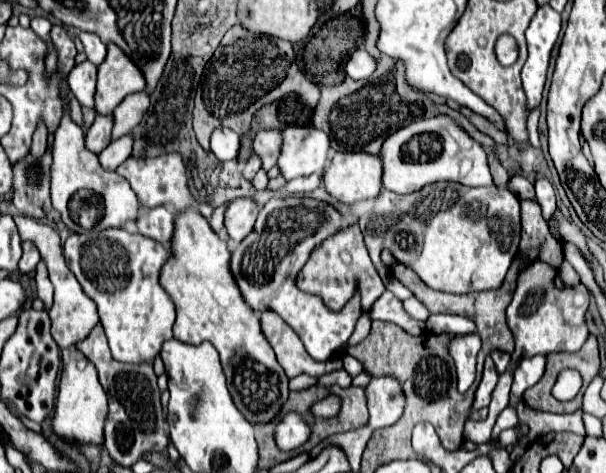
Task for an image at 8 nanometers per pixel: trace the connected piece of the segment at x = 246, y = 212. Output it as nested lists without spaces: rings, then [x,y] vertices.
[[[240,197],[234,199],[226,209],[224,225],[228,229],[228,235],[232,241],[240,243],[254,227],[258,217],[258,205],[252,197]]]

